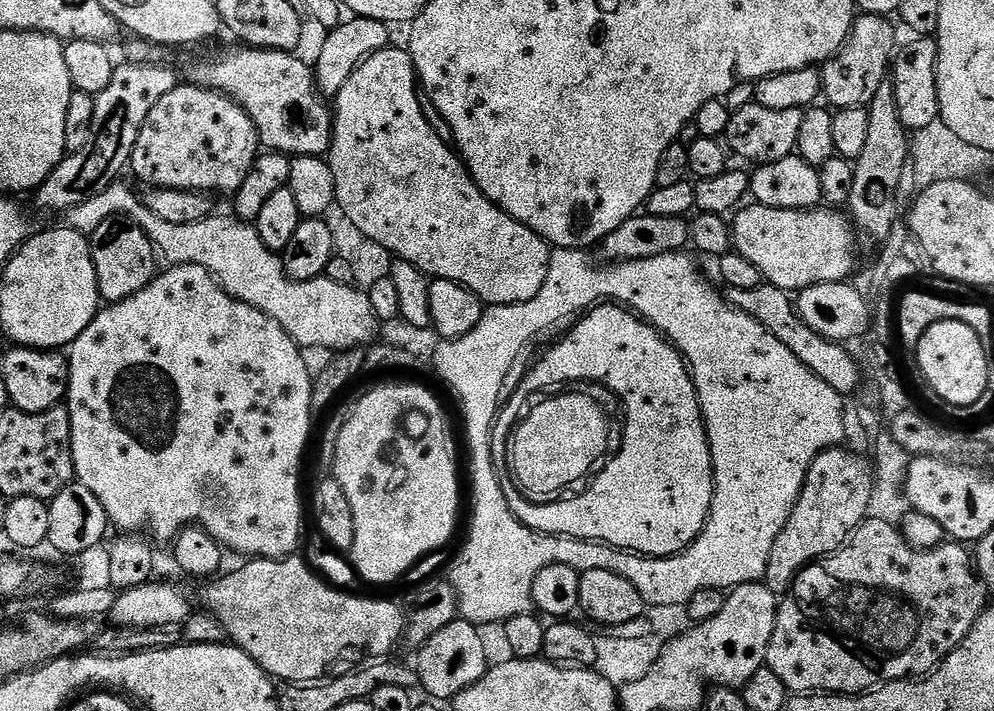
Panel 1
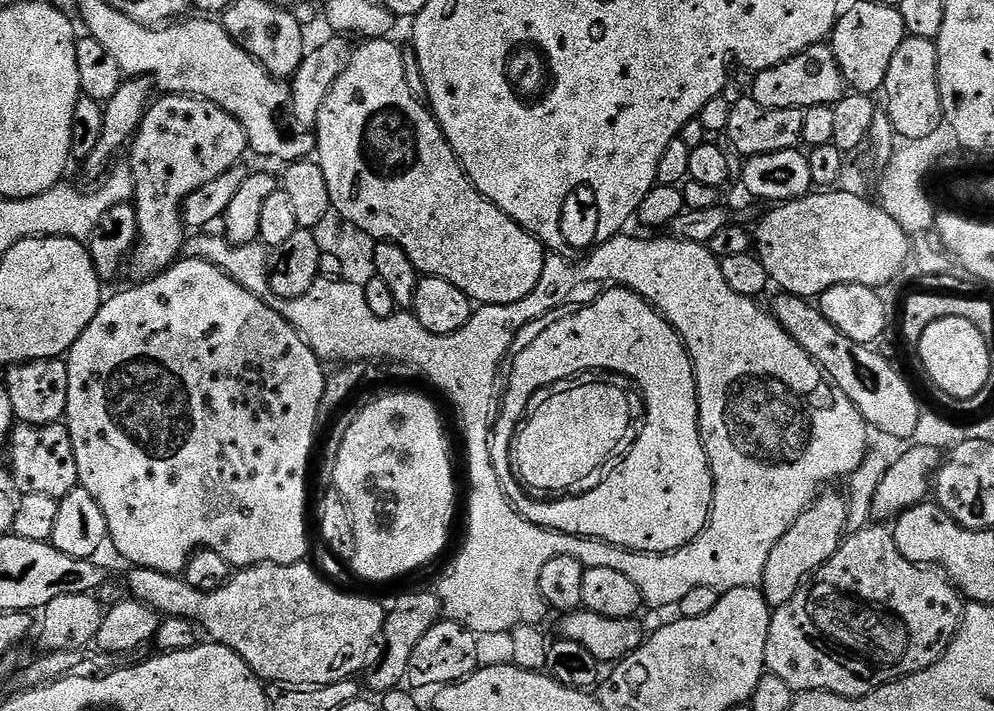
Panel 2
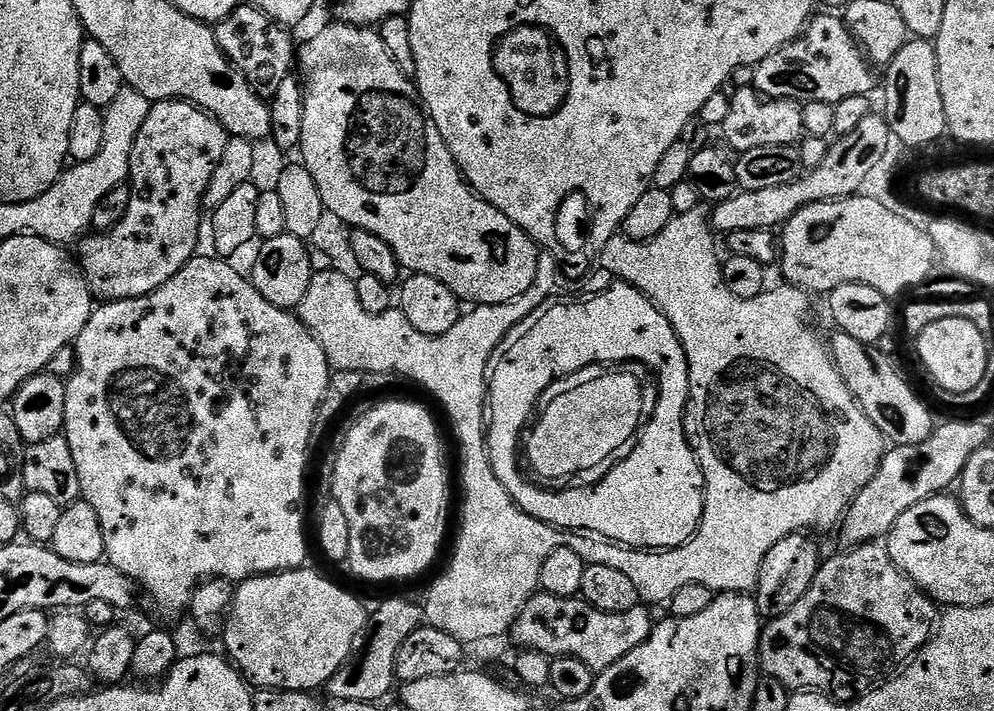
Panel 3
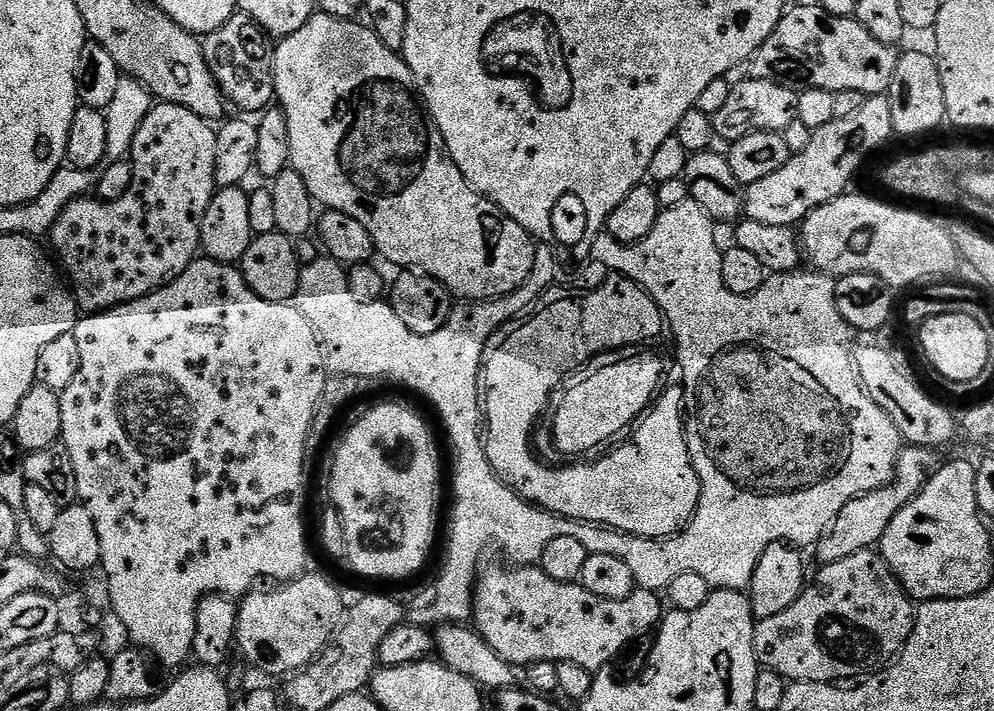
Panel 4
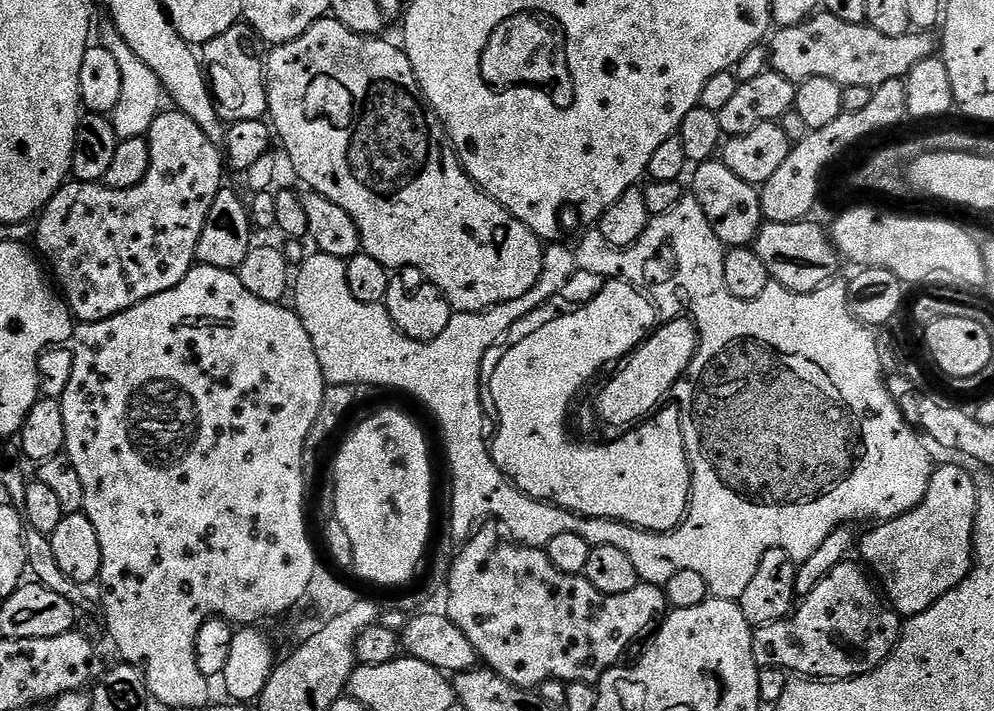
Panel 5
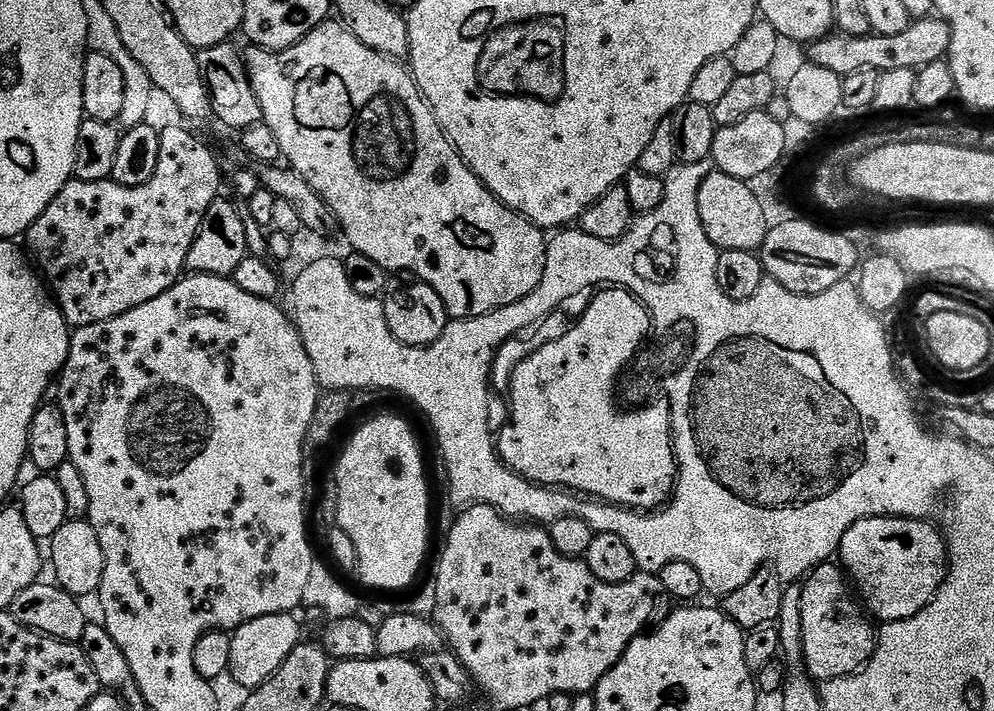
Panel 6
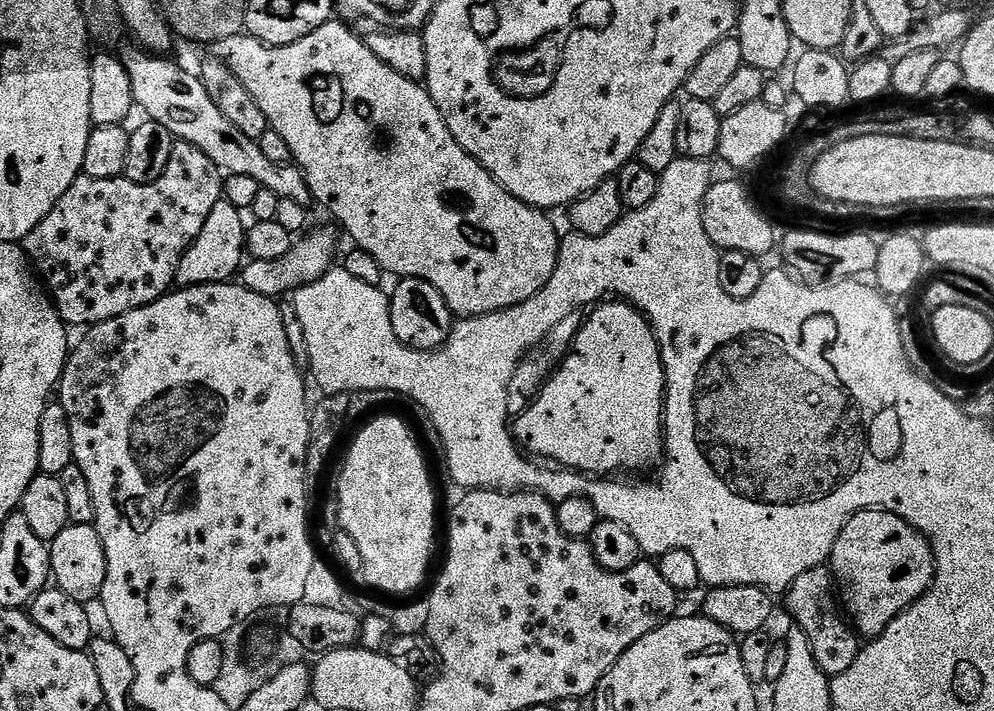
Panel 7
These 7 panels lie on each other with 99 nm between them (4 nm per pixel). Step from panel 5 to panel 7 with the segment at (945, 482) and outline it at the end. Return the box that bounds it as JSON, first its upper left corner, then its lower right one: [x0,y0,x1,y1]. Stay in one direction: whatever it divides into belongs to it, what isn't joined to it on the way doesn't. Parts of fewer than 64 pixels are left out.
[830,508,936,638]

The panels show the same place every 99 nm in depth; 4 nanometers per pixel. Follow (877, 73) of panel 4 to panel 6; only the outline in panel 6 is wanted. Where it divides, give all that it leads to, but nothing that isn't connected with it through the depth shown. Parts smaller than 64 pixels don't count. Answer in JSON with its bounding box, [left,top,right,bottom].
[806,14,952,78]

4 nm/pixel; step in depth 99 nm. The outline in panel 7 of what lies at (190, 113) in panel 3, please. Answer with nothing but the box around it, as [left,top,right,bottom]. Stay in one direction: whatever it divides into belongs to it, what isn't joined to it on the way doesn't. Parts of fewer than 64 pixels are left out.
[22,142,224,325]

